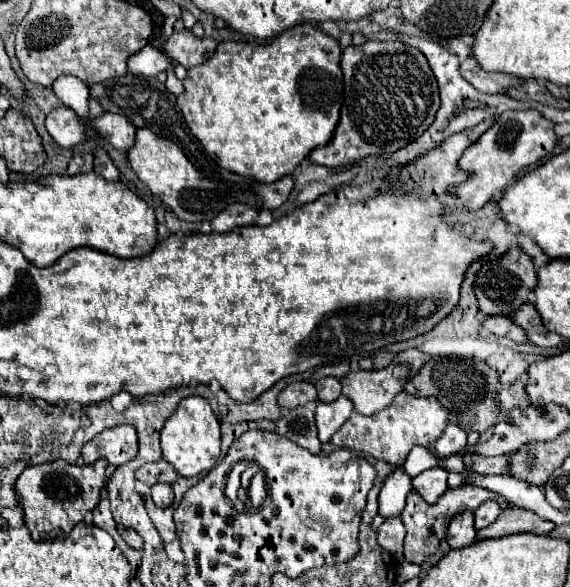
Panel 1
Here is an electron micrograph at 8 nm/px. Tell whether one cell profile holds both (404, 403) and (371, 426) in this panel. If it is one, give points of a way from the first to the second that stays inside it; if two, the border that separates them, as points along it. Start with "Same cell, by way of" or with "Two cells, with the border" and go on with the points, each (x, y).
Same cell, by way of (389, 428)

